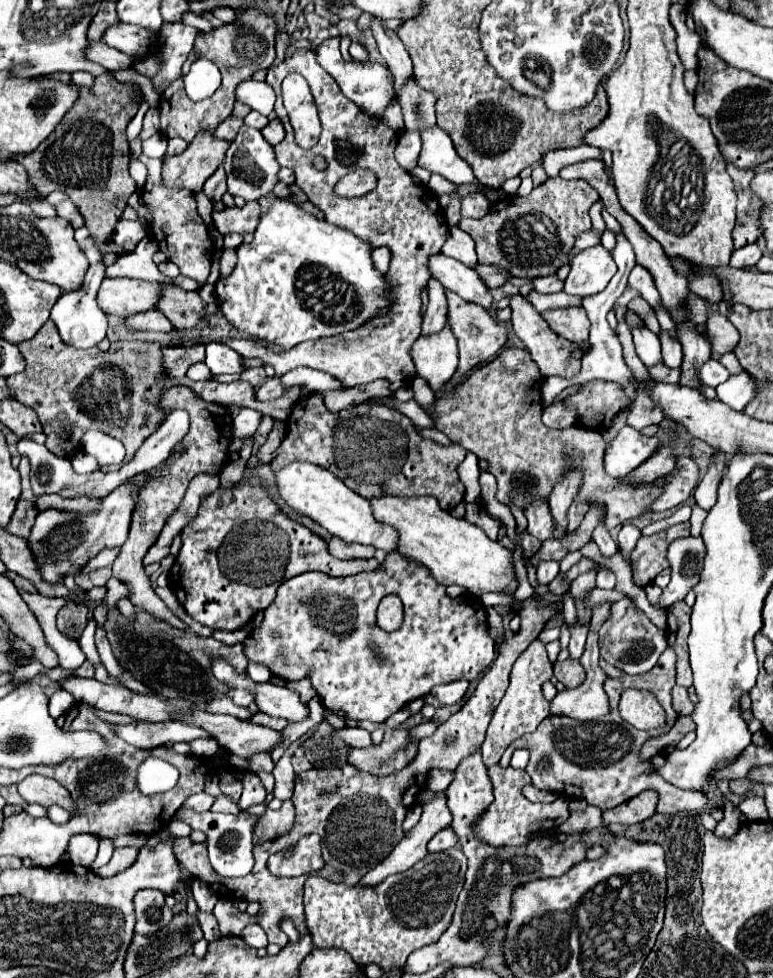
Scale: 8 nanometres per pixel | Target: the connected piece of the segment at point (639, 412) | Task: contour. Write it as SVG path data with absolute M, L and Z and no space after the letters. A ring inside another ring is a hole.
M619 306L617 310L617 328L615 328L615 334L623 346L623 356L625 356L625 362L627 366L631 368L633 376L639 380L639 388L637 388L637 398L635 398L635 406L627 418L627 424L633 426L635 430L641 430L649 424L659 424L665 414L663 414L663 408L659 406L659 402L655 402L651 396L649 396L649 386L651 386L651 378L647 374L647 368L643 368L643 362L637 358L635 354L635 346L633 346L633 338L631 338L631 332L627 328L627 322L623 320L625 314L627 314L627 306Z

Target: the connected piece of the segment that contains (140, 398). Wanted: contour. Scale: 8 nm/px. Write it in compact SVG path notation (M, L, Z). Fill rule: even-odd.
M47 320L47 324L43 324L43 328L27 342L19 344L19 350L27 362L25 370L21 374L9 376L7 384L11 384L11 388L15 388L15 400L31 406L37 414L39 420L45 428L45 436L47 436L47 448L51 448L51 452L55 452L57 456L73 456L73 452L63 450L57 444L63 444L65 440L73 440L73 444L79 444L81 440L81 432L89 430L89 428L101 428L106 433L117 440L123 442L127 456L125 462L131 460L131 456L137 452L137 448L145 442L145 438L149 438L151 434L157 432L157 428L166 420L166 415L159 408L159 400L161 400L161 390L167 390L171 386L187 386L191 388L201 400L205 402L215 402L215 404L237 404L237 406L247 406L263 412L265 415L280 421L286 421L296 404L295 401L286 397L264 403L255 402L255 388L249 386L243 380L231 382L231 384L221 384L221 382L193 382L187 376L185 378L167 378L163 374L161 368L161 346L157 342L113 342L111 348L107 352L99 352L97 348L89 348L89 350L79 350L73 348L69 344L63 344L59 340L57 328L51 320Z

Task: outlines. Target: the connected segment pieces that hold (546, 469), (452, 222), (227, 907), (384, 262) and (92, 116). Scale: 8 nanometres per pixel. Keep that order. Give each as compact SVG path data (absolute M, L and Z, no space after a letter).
M507 348L451 392L435 398L433 426L451 442L465 446L477 458L485 458L489 462L489 472L499 484L497 498L507 506L515 504L525 508L535 498L547 498L557 478L563 476L563 468L569 462L567 452L577 448L585 452L585 458L579 462L585 480L579 496L575 498L577 502L585 502L585 498L603 500L607 504L609 530L621 526L625 520L649 512L649 506L661 496L663 488L655 482L637 486L621 484L619 478L609 476L599 460L599 454L603 454L603 438L597 430L589 430L585 426L563 432L547 428L541 422L541 384L543 376L539 374L539 368L531 360L529 352L521 348Z
M455 200L453 204L449 204L449 208L445 210L445 220L447 220L447 224L449 224L451 228L459 224L459 220L461 220L461 214L459 214L459 200Z
M219 900L215 906L215 916L219 924L223 924L223 936L241 936L241 930L253 922L249 914L237 910L231 900Z
M375 248L375 250L373 250L373 256L375 256L375 266L377 266L381 272L387 272L387 270L389 270L389 262L391 262L391 252L389 252L389 248Z
M113 72L97 76L93 90L79 86L79 100L67 112L63 124L31 156L19 156L39 194L63 190L79 208L97 242L109 242L129 196L137 190L129 176L129 140L125 136L127 124L139 110L133 98L135 88L119 82Z

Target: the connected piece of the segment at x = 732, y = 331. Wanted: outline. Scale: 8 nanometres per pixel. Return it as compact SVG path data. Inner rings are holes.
M709 308L705 330L711 340L711 354L715 360L719 360L727 352L733 352L739 344L737 328L727 320L727 316L719 314L717 308Z

